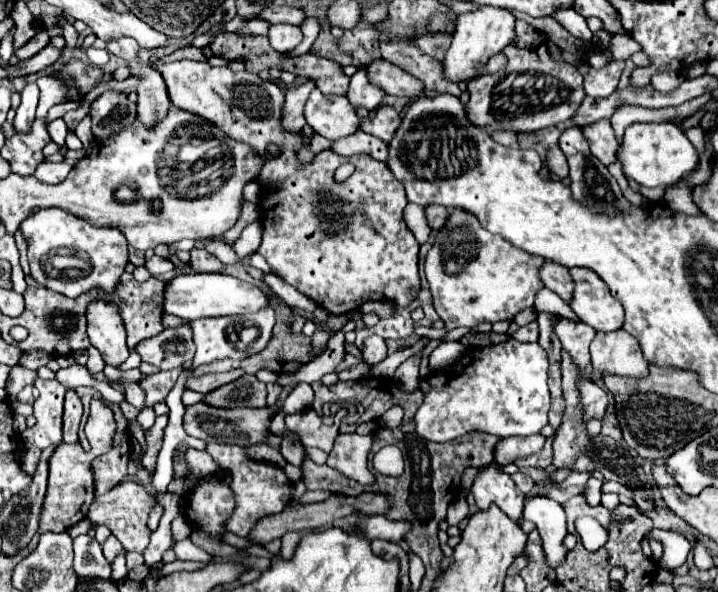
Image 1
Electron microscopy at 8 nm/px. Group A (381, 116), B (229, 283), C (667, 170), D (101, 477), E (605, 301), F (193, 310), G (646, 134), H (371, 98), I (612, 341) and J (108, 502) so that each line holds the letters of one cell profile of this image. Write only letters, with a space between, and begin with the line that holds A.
A
B F
C G
D
E
H
I
J

